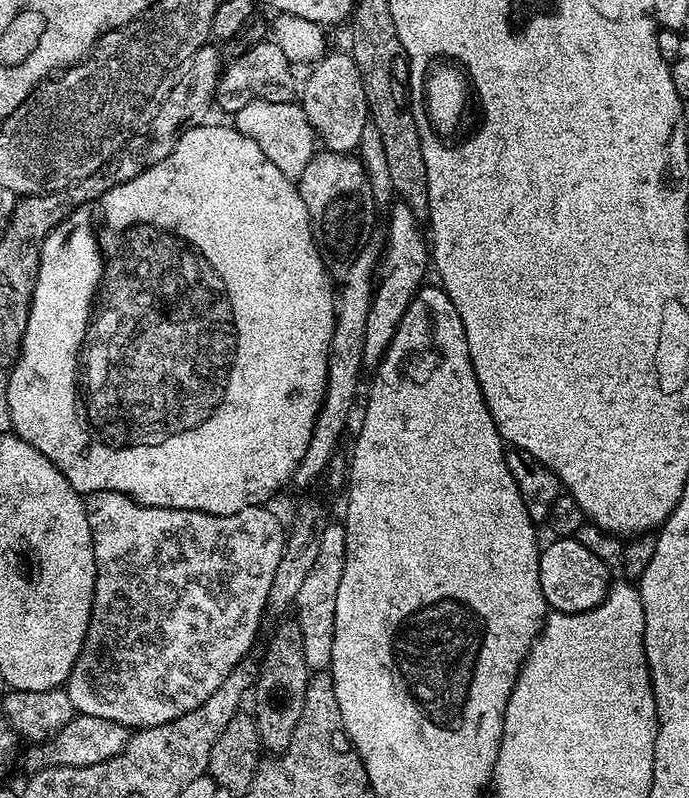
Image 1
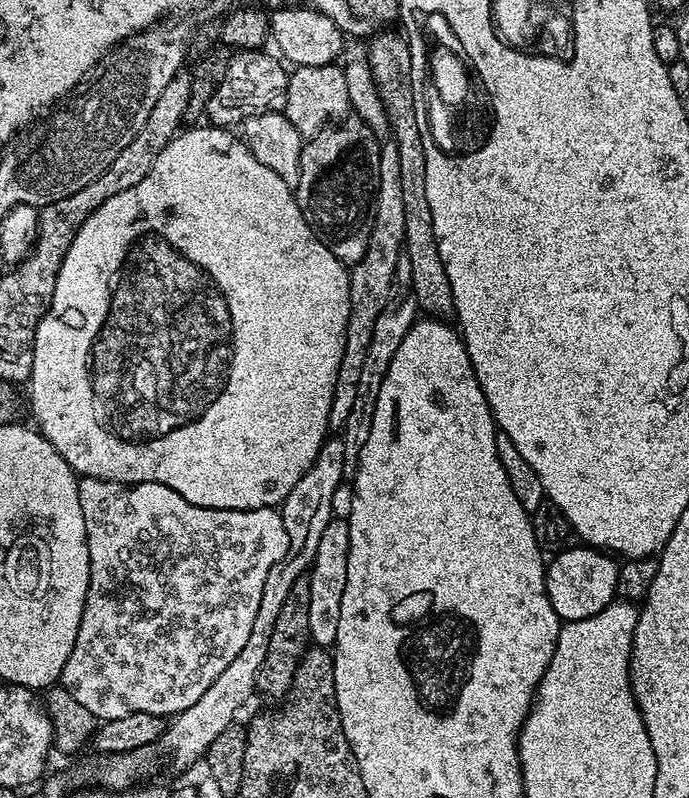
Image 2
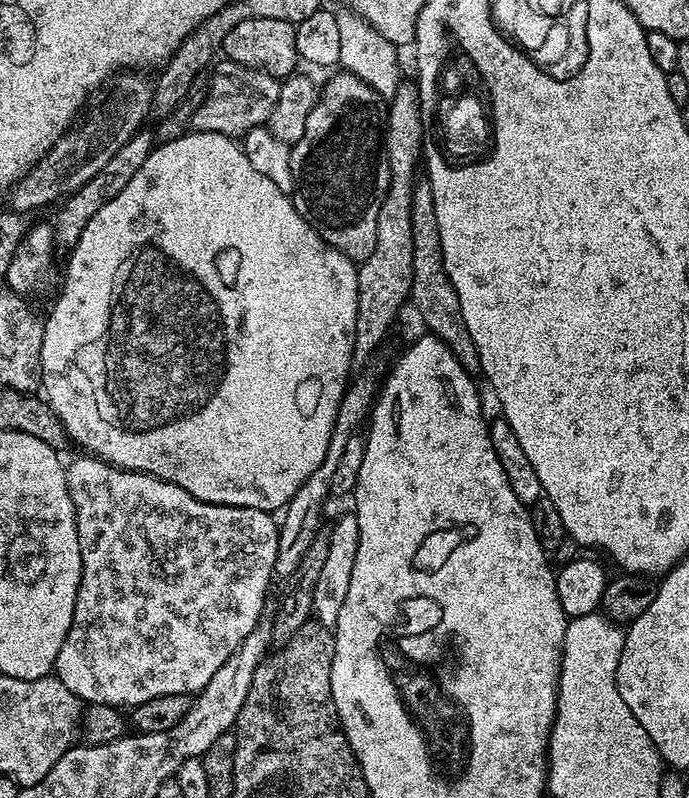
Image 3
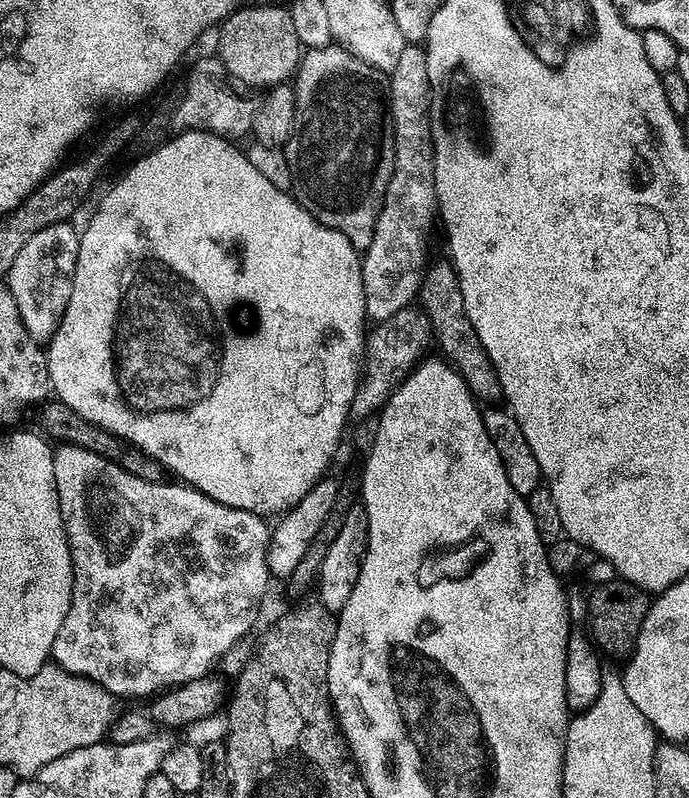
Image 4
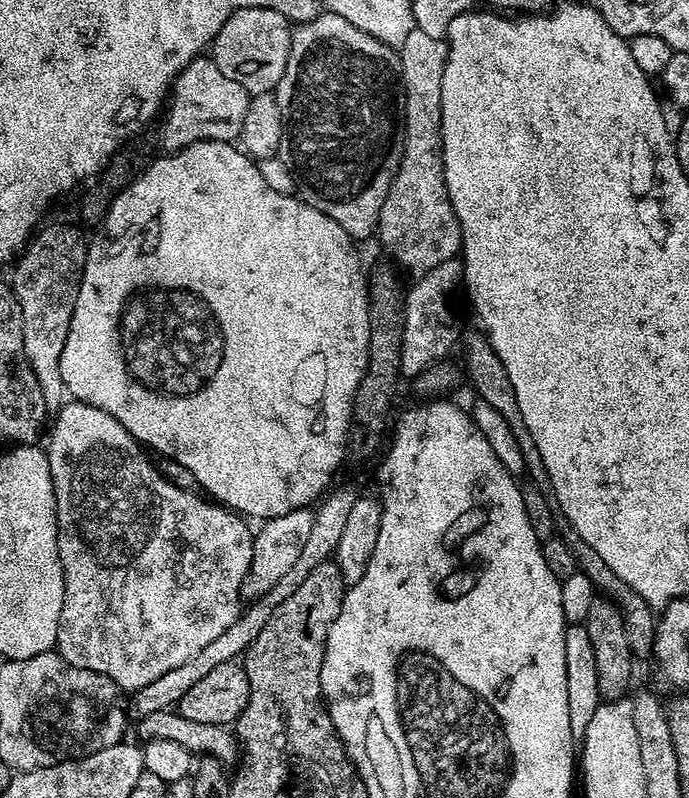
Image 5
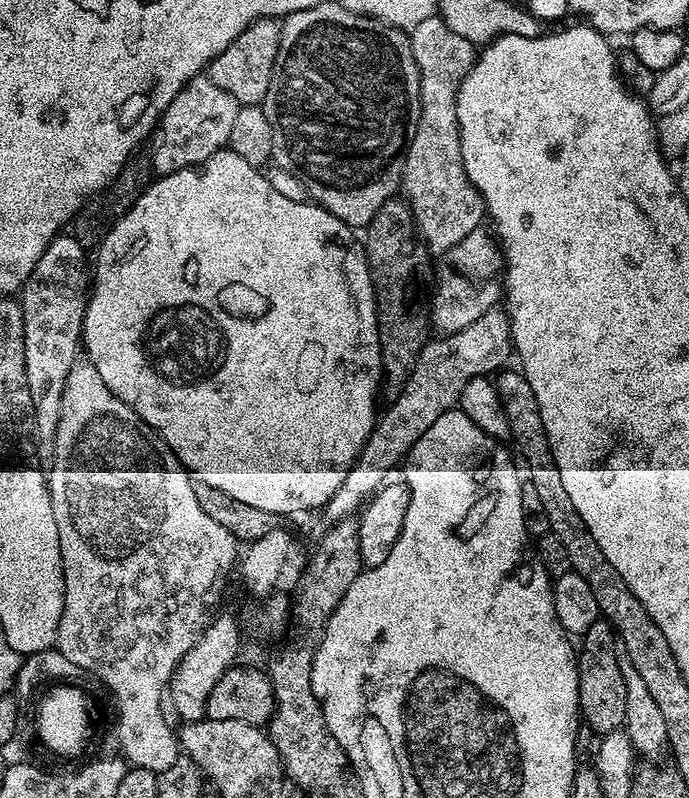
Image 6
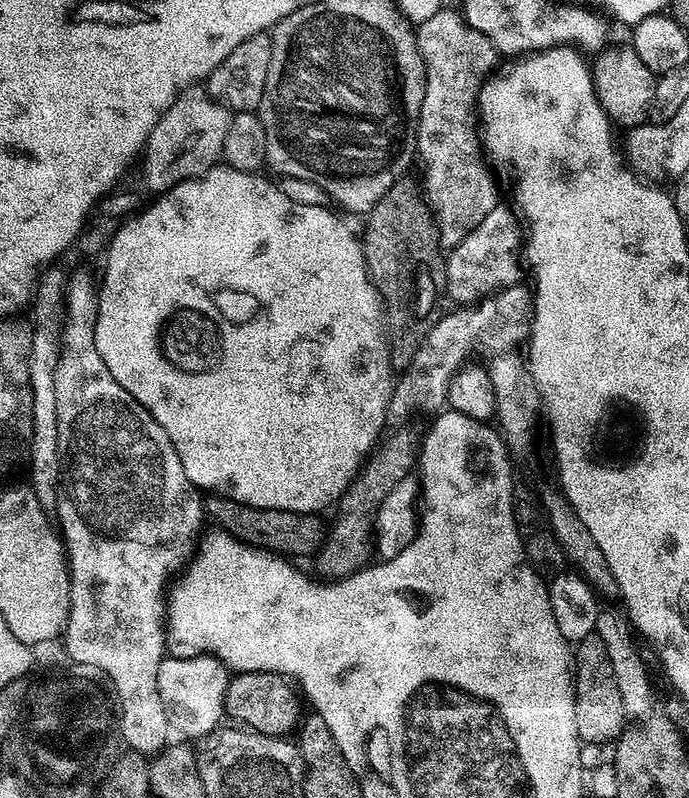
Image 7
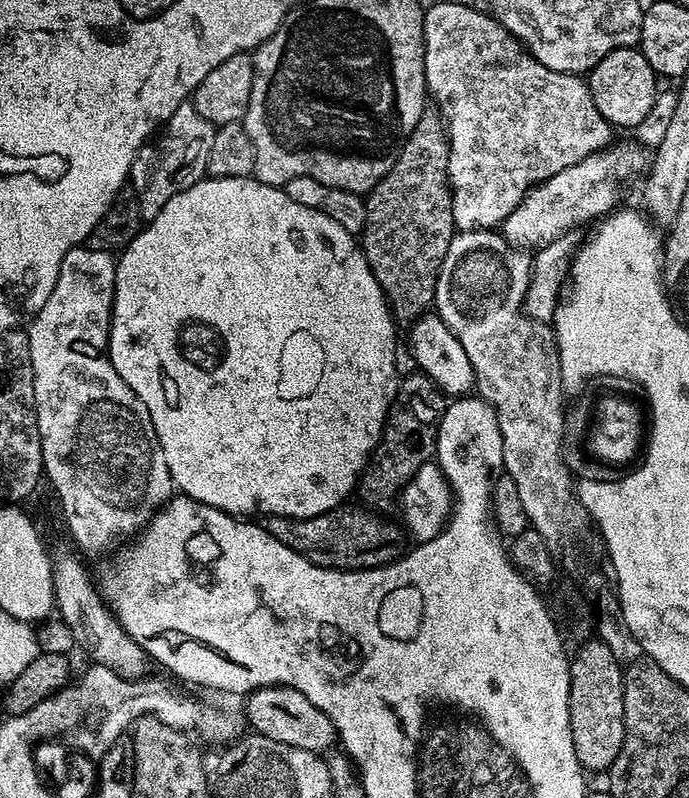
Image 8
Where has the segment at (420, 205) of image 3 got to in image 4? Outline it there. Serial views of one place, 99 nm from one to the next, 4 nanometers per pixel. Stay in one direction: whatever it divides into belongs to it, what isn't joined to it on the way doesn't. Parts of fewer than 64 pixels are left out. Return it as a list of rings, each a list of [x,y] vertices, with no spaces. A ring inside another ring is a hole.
[[[433,259],[425,268],[418,302],[432,323],[435,343],[438,348],[440,344],[441,350],[444,351],[443,359],[459,372],[473,397],[480,402],[499,401],[501,395],[498,370],[494,370],[494,362],[490,362],[490,354],[486,354],[486,346],[482,346],[478,330],[474,330],[474,322],[470,322],[466,314],[466,306],[462,302],[462,290],[451,259]]]

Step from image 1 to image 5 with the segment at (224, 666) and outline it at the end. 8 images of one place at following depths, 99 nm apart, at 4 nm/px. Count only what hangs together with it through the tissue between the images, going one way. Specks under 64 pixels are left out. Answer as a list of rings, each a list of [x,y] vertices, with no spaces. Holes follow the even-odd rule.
[[[72,400],[65,403],[64,407],[59,412],[55,413],[52,424],[52,437],[46,443],[46,451],[48,453],[48,461],[50,462],[50,474],[54,482],[54,494],[56,495],[56,525],[58,526],[58,554],[62,562],[62,570],[64,571],[64,601],[62,602],[62,614],[60,615],[60,625],[58,626],[58,634],[56,635],[56,648],[60,653],[60,657],[66,662],[70,662],[79,668],[86,670],[94,670],[98,674],[102,674],[106,678],[110,678],[120,687],[121,690],[135,690],[145,688],[150,682],[154,682],[154,678],[159,678],[160,675],[166,674],[166,670],[174,670],[174,666],[182,666],[182,662],[190,662],[190,658],[194,658],[194,654],[198,654],[198,650],[210,646],[210,642],[214,642],[214,638],[218,638],[220,634],[228,626],[234,623],[240,617],[242,611],[242,595],[243,582],[247,577],[247,572],[250,570],[251,555],[254,554],[254,532],[251,528],[248,529],[249,521],[243,515],[237,514],[227,507],[221,506],[216,502],[209,502],[203,495],[195,496],[192,492],[187,492],[184,488],[179,488],[176,484],[171,484],[154,465],[148,461],[149,453],[136,441],[131,434],[126,430],[126,426],[122,426],[122,422],[118,422],[118,418],[114,418],[110,414],[106,414],[106,410],[98,410],[89,404],[83,404],[81,400]]]

